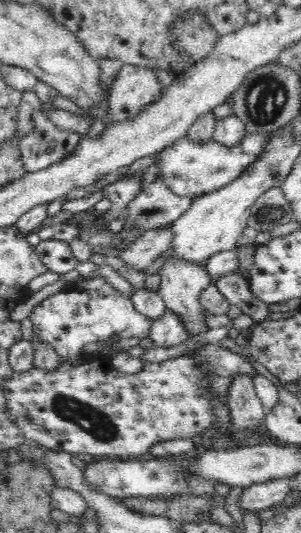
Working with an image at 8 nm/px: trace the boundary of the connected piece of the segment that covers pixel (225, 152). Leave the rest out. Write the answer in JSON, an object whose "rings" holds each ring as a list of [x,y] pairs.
{"rings":[[[256,132],[246,134],[240,144],[226,147],[216,143],[213,139],[205,144],[194,143],[188,136],[180,138],[174,145],[158,152],[155,158],[160,167],[157,178],[164,179],[177,194],[197,198],[209,192],[219,191],[252,166],[254,162],[264,158],[269,143],[273,140],[273,132]]]}

